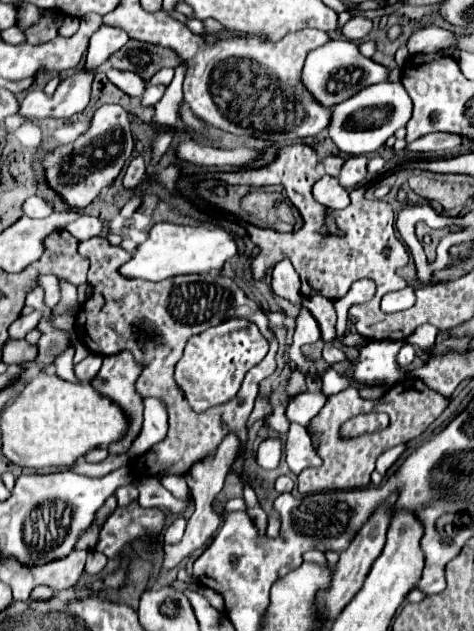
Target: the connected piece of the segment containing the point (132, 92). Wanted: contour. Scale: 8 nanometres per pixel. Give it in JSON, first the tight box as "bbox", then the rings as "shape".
{"bbox":[108,69,146,97],"shape":[[[110,69],[108,71],[108,79],[122,93],[126,93],[130,97],[142,97],[144,95],[146,85],[142,85],[142,79],[136,73],[126,73],[126,71],[118,71],[118,69]]]}

